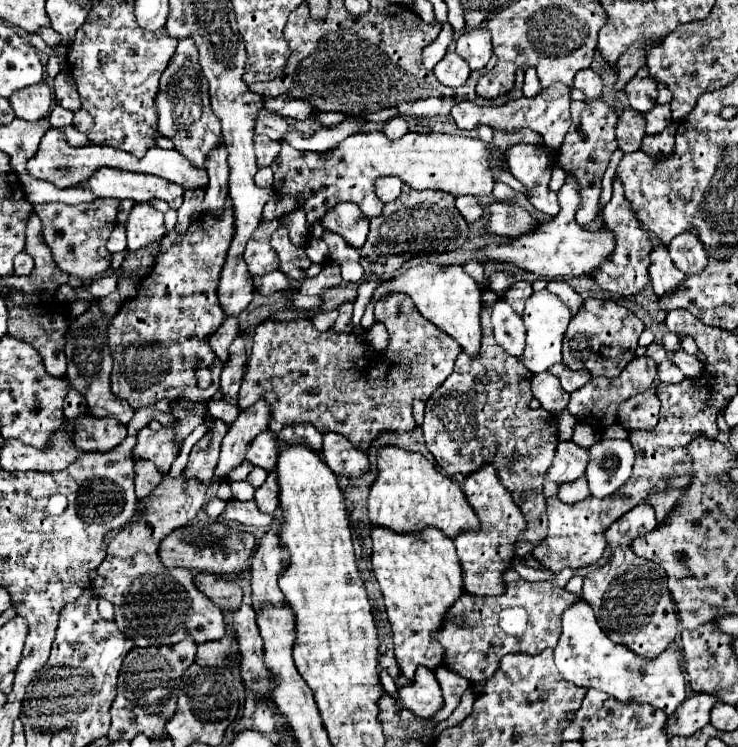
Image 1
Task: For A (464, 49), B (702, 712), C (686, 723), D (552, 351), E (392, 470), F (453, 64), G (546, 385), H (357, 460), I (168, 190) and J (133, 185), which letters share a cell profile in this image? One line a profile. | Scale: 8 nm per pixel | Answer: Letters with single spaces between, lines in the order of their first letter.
A
B C
D
E
F
G
H
I J

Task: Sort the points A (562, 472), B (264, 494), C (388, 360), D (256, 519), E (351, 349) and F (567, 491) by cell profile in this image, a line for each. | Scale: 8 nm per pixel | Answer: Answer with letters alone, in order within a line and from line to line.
A
B
C E
D
F

